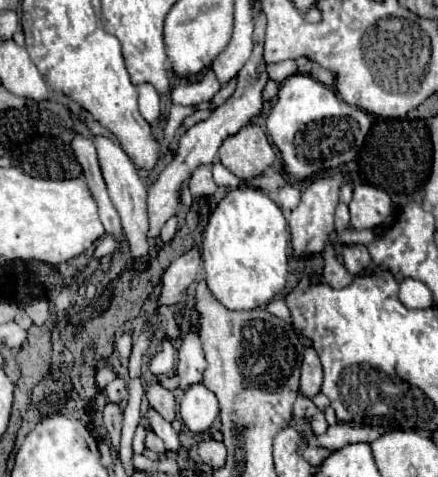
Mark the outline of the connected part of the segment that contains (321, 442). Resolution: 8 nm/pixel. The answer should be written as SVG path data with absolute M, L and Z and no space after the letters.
M343 422L329 426L325 434L313 434L313 432L303 434L309 446L321 446L327 450L337 450L337 448L343 448L345 444L355 444L355 442L373 442L377 436L379 436L379 428L343 424Z

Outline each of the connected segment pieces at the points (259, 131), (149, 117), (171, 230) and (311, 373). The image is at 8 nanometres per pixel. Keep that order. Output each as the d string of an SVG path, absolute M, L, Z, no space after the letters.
M247 124L237 134L227 136L219 148L219 162L243 180L259 176L273 160L275 152L265 130L255 124Z
M137 84L137 92L139 92L139 112L151 124L153 120L159 118L161 96L151 84Z
M175 214L175 216L171 216L171 218L165 222L165 226L163 226L163 230L161 230L161 240L163 240L163 242L169 242L169 240L175 236L177 226L179 226L179 216Z
M309 346L305 350L303 366L301 366L301 392L309 398L313 398L321 390L321 380L323 380L323 368L319 362L317 352Z

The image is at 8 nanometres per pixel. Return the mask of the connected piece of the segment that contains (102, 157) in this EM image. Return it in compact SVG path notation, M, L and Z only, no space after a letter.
M97 136L95 138L95 148L99 154L99 162L101 162L101 170L103 170L103 178L109 190L109 198L121 218L121 226L125 232L125 238L129 242L129 252L133 258L145 256L149 252L149 242L147 242L147 230L149 230L149 220L147 220L147 188L141 182L131 158L117 146L113 144L109 138Z

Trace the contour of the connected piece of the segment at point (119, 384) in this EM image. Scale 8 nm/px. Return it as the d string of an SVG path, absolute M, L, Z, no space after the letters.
M117 374L115 376L115 380L111 380L109 384L107 384L107 388L105 388L105 394L107 394L107 398L109 400L117 400L117 402L125 402L127 400L127 380L121 376L121 374Z

